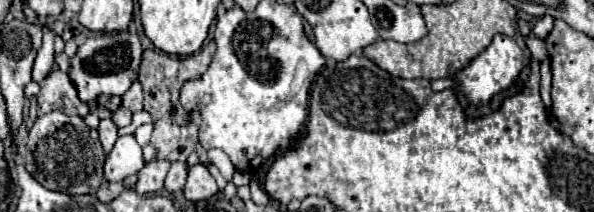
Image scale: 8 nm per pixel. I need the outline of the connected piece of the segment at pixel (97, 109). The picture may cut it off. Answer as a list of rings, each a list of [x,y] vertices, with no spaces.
[[[98,96],[98,100],[94,100],[94,102],[88,104],[88,106],[92,106],[92,112],[94,112],[98,118],[110,118],[112,112],[106,108],[108,102],[110,102],[110,96]]]

